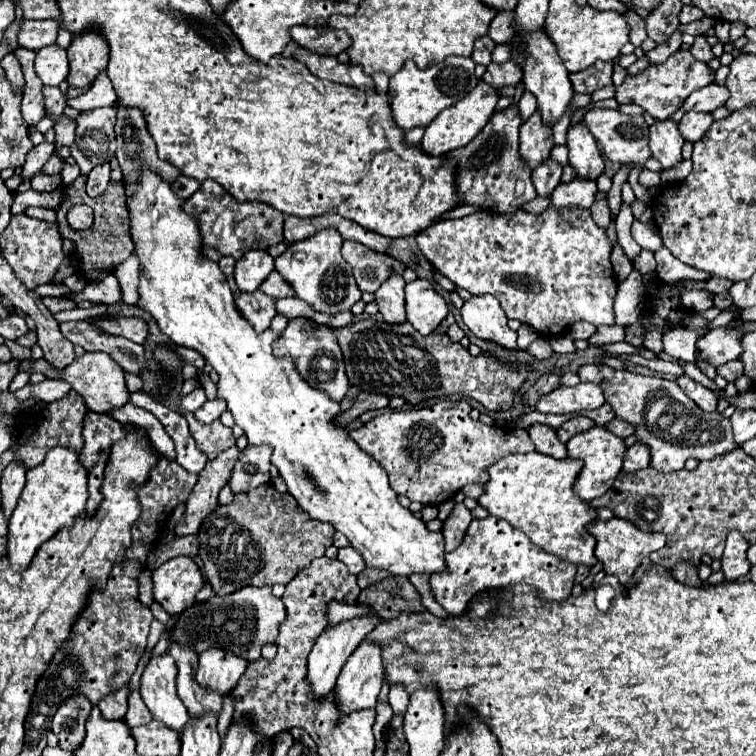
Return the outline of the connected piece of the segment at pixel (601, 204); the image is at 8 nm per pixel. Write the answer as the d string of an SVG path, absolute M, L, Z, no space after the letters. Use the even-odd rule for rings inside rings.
M597 200L593 206L591 206L591 216L595 220L595 224L607 228L611 224L611 216L609 216L609 206L607 206L607 200Z

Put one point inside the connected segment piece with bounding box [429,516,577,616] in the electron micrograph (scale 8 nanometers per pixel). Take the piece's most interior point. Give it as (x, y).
(493, 554)

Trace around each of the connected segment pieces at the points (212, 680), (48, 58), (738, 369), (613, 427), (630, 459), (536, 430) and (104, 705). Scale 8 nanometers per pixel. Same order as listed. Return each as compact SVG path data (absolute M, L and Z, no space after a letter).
M211 648L199 654L197 682L219 694L227 694L235 688L239 676L245 672L247 660L235 656L233 652Z
M57 44L41 48L37 52L35 70L37 70L43 84L59 86L69 74L69 62L67 62L65 50L61 46L57 46Z
M733 360L733 362L727 362L723 366L717 368L717 374L721 378L725 378L727 382L735 382L741 374L743 374L743 362L741 360Z
M615 418L611 424L607 424L607 428L613 434L617 434L619 438L627 438L629 434L635 434L635 426L631 422L625 422L625 420L619 420L619 418Z
M635 442L635 444L627 450L623 470L627 470L627 472L639 472L639 470L647 468L649 462L651 462L651 452L649 452L647 444Z
M533 424L533 426L527 428L527 434L533 440L537 452L547 454L547 456L557 458L557 460L567 458L567 448L565 448L563 442L559 442L559 438L557 438L553 428L543 426L543 424Z
M125 684L119 690L109 692L107 696L103 696L99 700L99 710L103 714L103 718L107 720L121 720L127 712L127 696L129 696L129 684Z

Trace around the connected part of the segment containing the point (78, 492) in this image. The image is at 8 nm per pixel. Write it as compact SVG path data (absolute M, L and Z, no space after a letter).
M55 446L47 452L41 464L27 470L27 482L9 518L7 534L7 558L15 570L25 570L31 564L37 548L53 538L63 526L71 526L73 520L85 510L85 502L89 498L87 470L77 456L79 454L69 448Z

